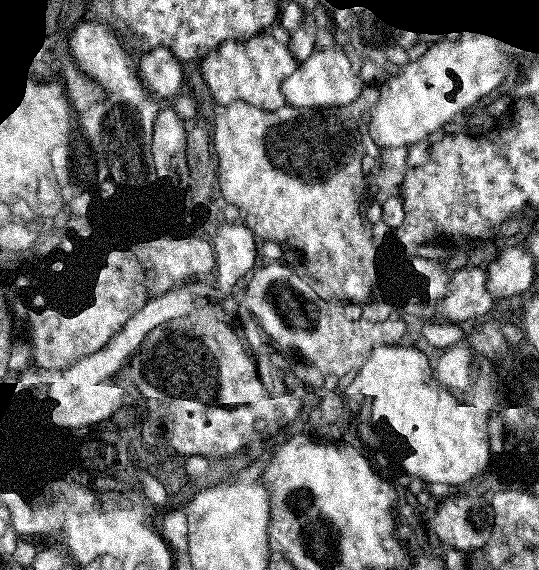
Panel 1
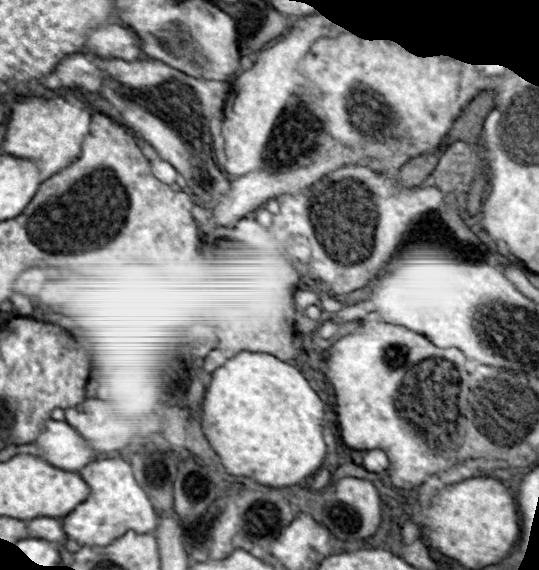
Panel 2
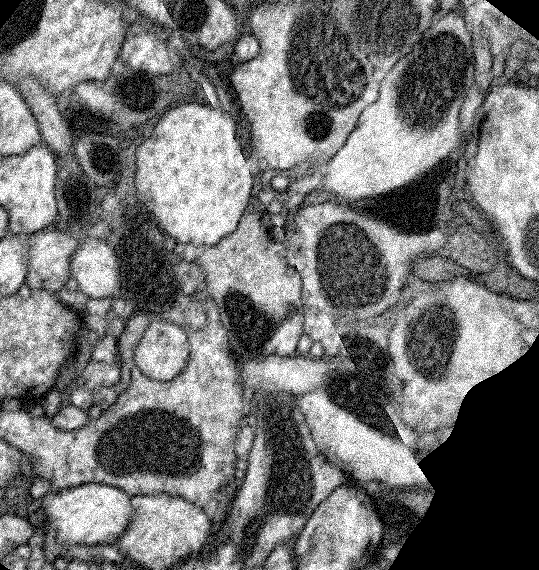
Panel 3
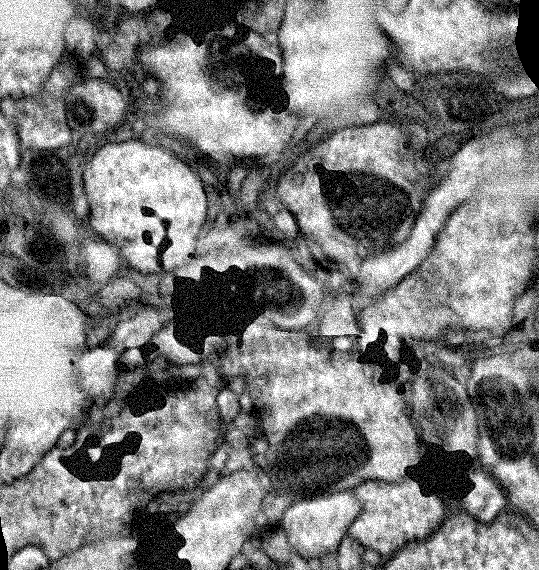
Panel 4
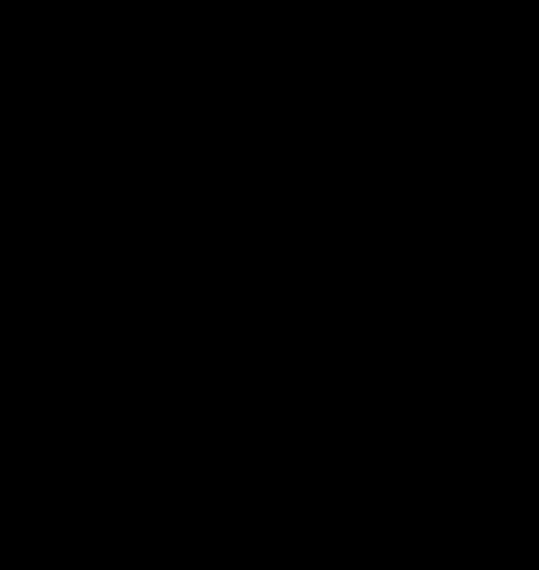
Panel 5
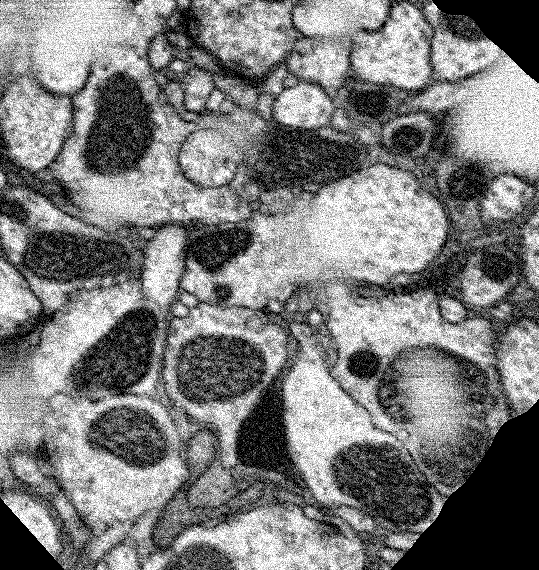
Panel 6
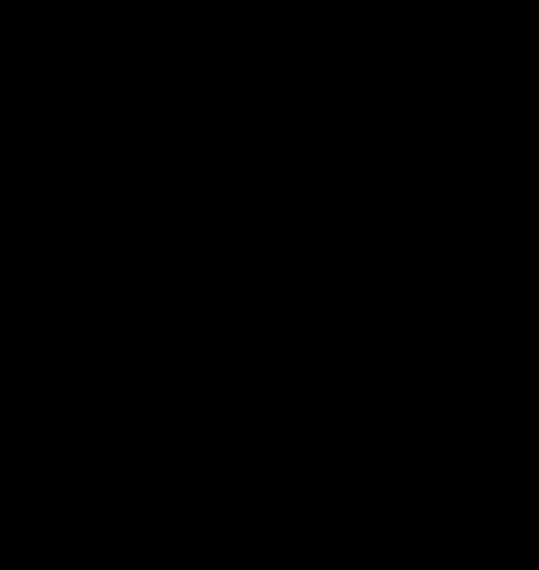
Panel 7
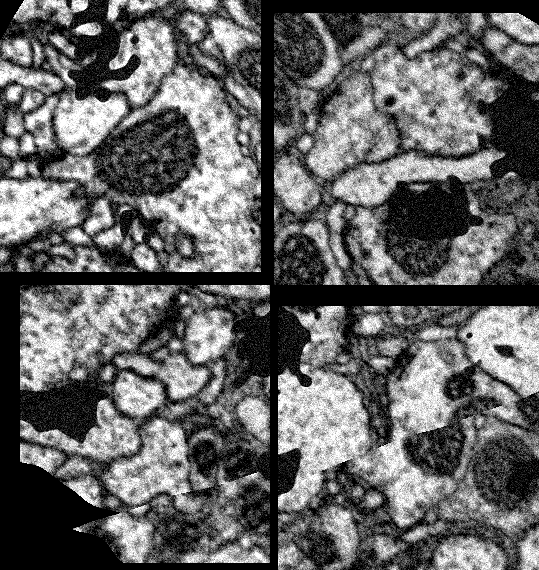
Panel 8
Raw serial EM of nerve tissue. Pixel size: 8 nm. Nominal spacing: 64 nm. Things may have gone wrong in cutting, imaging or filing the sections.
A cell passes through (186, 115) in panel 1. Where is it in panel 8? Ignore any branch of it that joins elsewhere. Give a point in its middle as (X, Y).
(193, 25)

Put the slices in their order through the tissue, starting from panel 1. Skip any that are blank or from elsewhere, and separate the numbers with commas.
1, 4, 8, 2, 3, 6

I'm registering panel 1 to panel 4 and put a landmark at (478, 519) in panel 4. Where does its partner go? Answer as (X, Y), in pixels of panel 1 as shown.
(170, 52)

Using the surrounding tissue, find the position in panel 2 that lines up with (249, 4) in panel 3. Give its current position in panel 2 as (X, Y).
(399, 496)

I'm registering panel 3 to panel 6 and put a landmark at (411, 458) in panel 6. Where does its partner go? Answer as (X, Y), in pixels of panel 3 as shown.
(399, 60)

